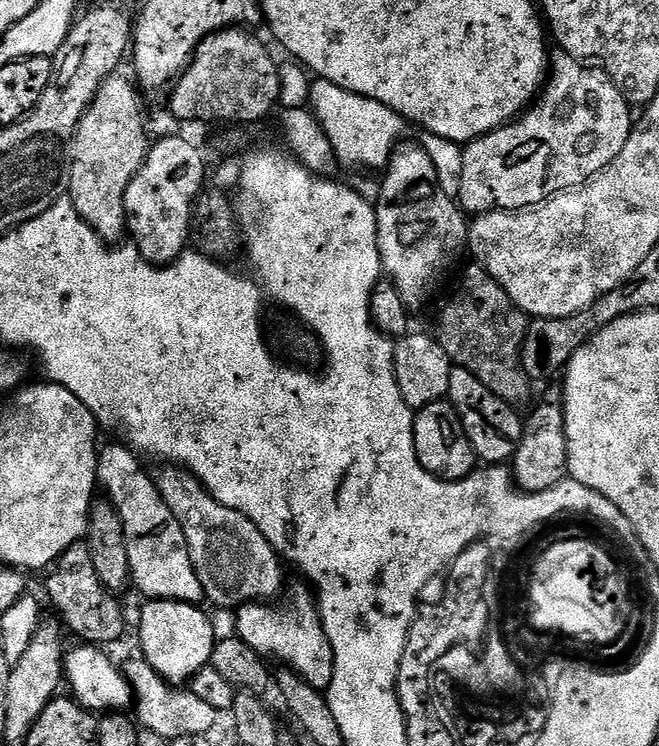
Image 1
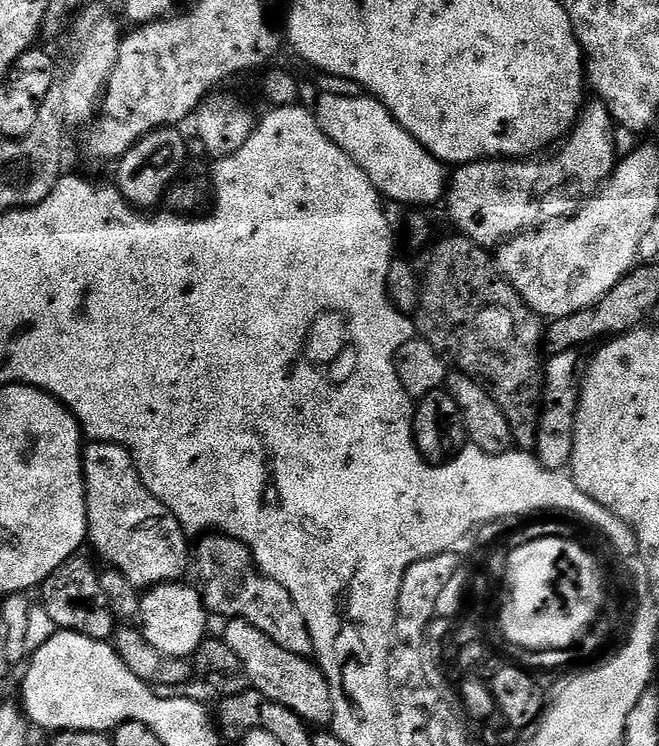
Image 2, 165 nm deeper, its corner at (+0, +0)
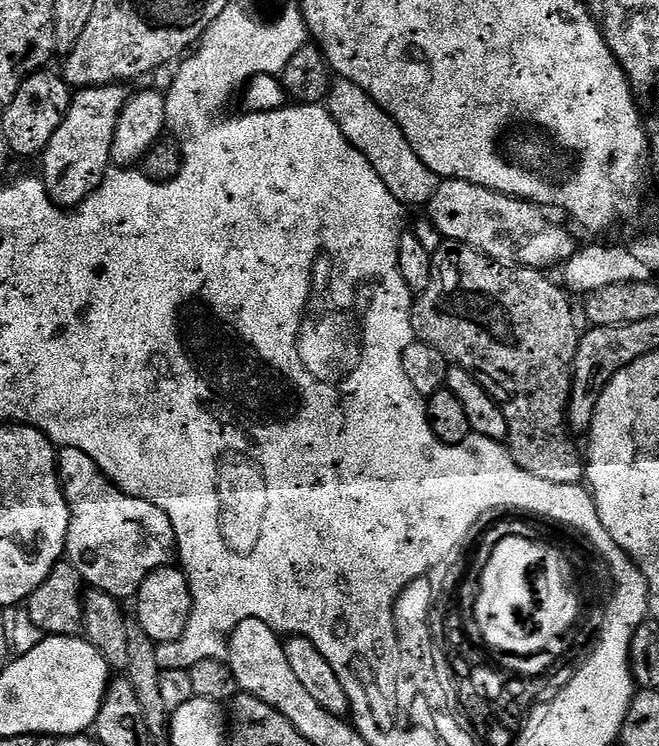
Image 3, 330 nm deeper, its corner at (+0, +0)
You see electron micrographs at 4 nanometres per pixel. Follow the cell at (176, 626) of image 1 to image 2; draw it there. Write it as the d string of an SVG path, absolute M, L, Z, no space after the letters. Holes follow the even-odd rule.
M185 582L158 584L149 588L140 598L139 629L144 634L144 640L154 650L162 650L167 656L195 657L208 632L210 613L204 606L203 595L195 587Z

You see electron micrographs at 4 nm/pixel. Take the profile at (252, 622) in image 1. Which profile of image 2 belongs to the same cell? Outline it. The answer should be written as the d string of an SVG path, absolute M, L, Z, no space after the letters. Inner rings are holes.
M229 619L225 624L228 625L224 628L222 639L241 660L247 683L255 691L266 694L266 698L286 706L309 726L331 725L334 706L328 679L309 657L290 654L290 650L282 650L282 646L266 638L266 634L262 634L262 630L258 630L252 624L234 619Z

